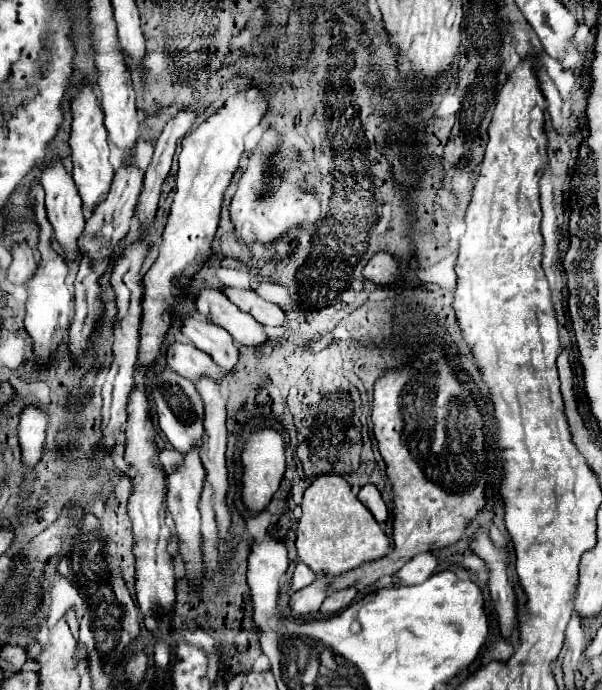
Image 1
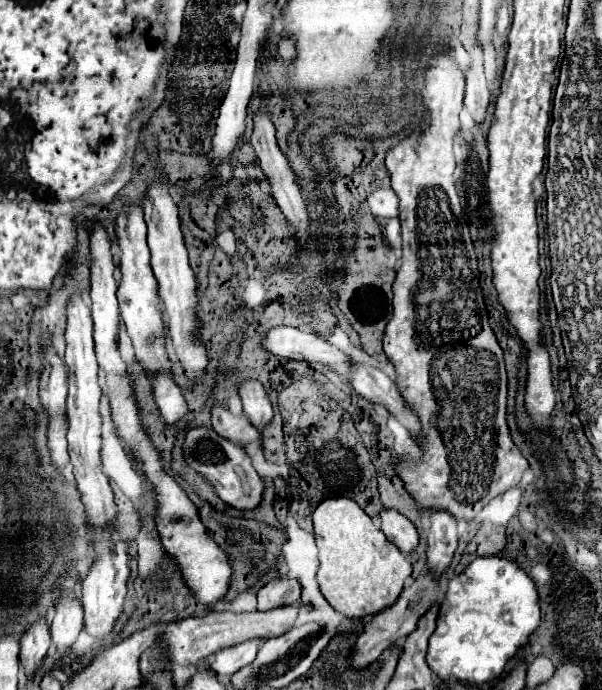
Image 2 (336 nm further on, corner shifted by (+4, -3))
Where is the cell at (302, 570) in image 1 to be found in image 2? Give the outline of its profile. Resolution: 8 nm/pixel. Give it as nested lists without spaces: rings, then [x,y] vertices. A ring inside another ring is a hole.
[[[270,580],[258,590],[258,610],[266,612],[280,606],[292,606],[300,602],[300,584],[296,580]]]

